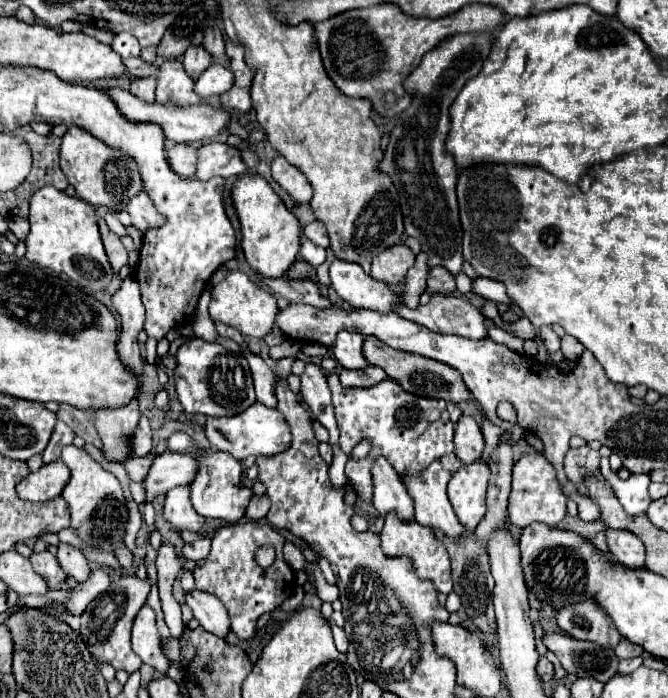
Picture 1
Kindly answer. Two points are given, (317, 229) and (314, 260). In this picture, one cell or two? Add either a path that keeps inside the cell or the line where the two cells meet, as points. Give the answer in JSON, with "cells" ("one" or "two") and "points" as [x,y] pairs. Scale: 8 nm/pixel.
{"cells":"two","points":[[303,235],[307,236],[310,239],[310,242],[313,242],[314,244],[316,244],[316,246],[321,246],[322,248],[326,249]]}

